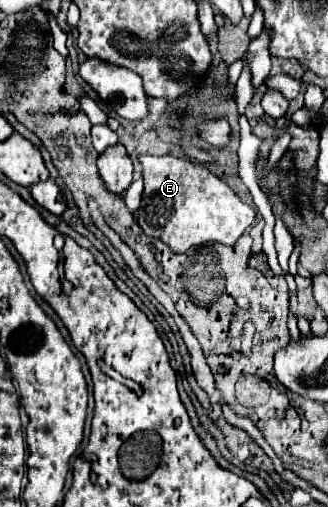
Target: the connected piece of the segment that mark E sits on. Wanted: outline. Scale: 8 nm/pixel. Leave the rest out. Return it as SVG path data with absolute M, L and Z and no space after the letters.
M145 153L139 155L139 163L143 169L141 175L145 181L145 191L143 191L141 207L137 211L137 223L145 235L161 239L163 243L169 245L173 253L185 253L187 249L209 243L209 241L233 245L245 233L245 229L249 229L255 223L253 207L241 203L239 197L231 191L231 187L223 183L219 177L215 177L207 167L183 157L173 157L173 155L153 157Z

